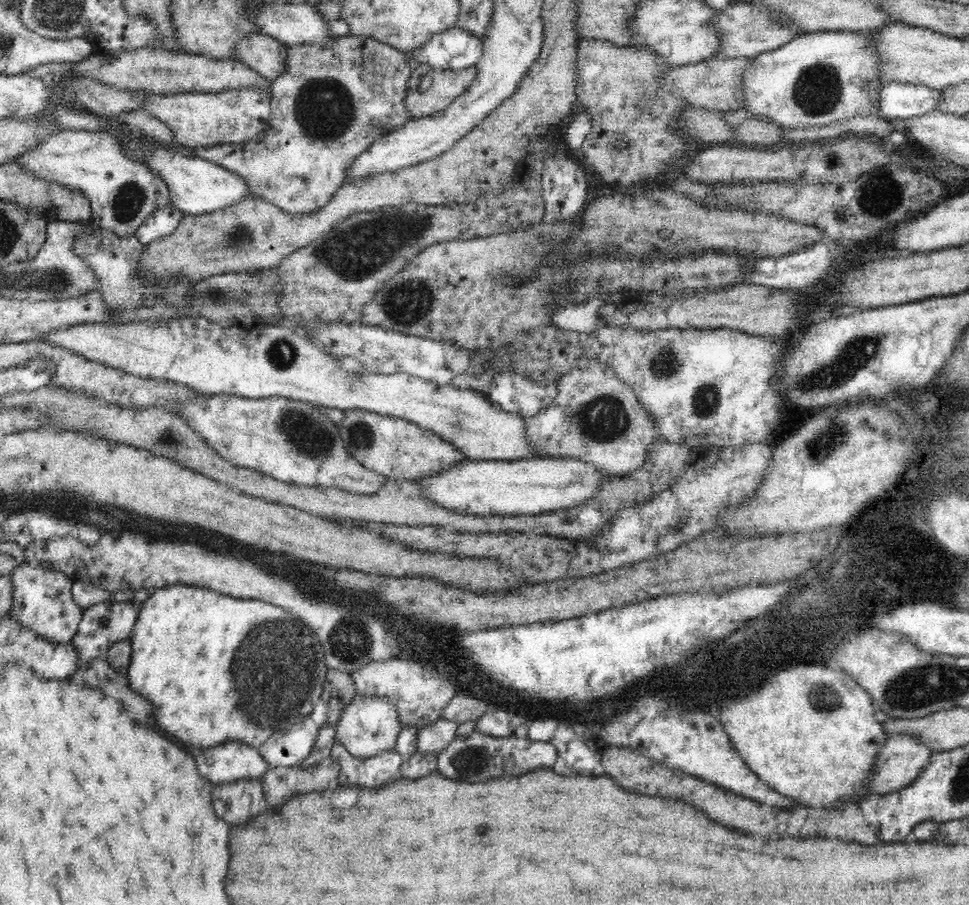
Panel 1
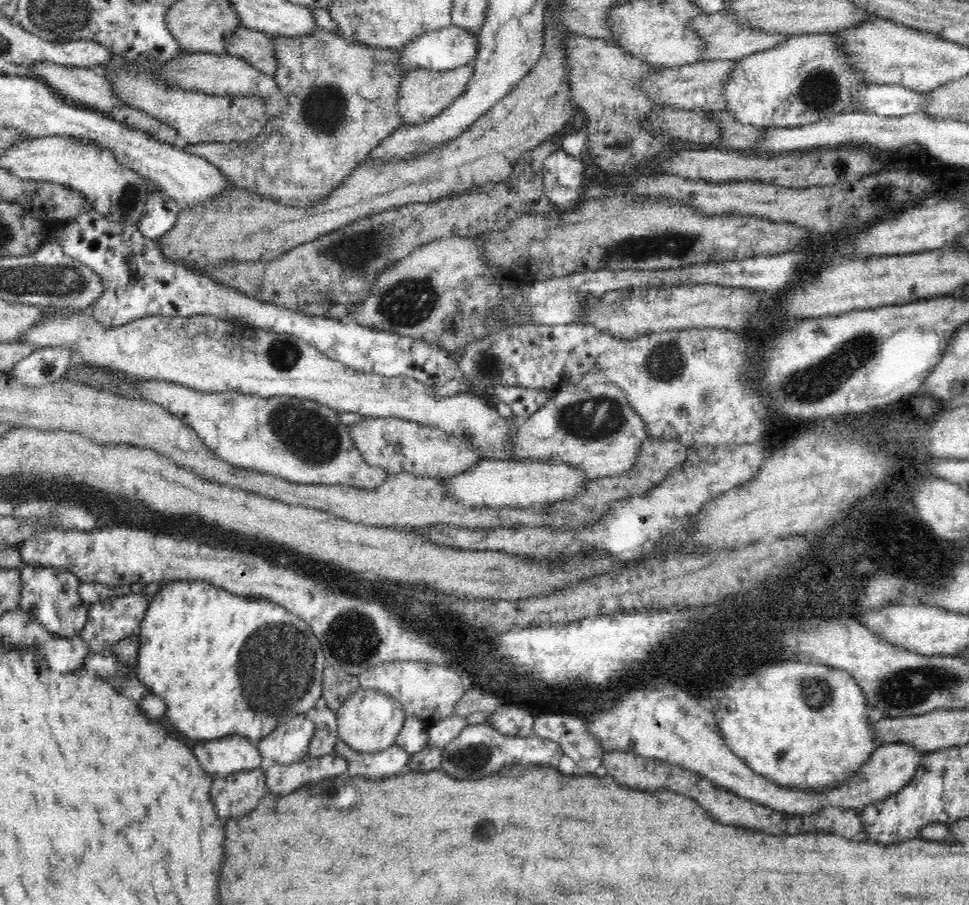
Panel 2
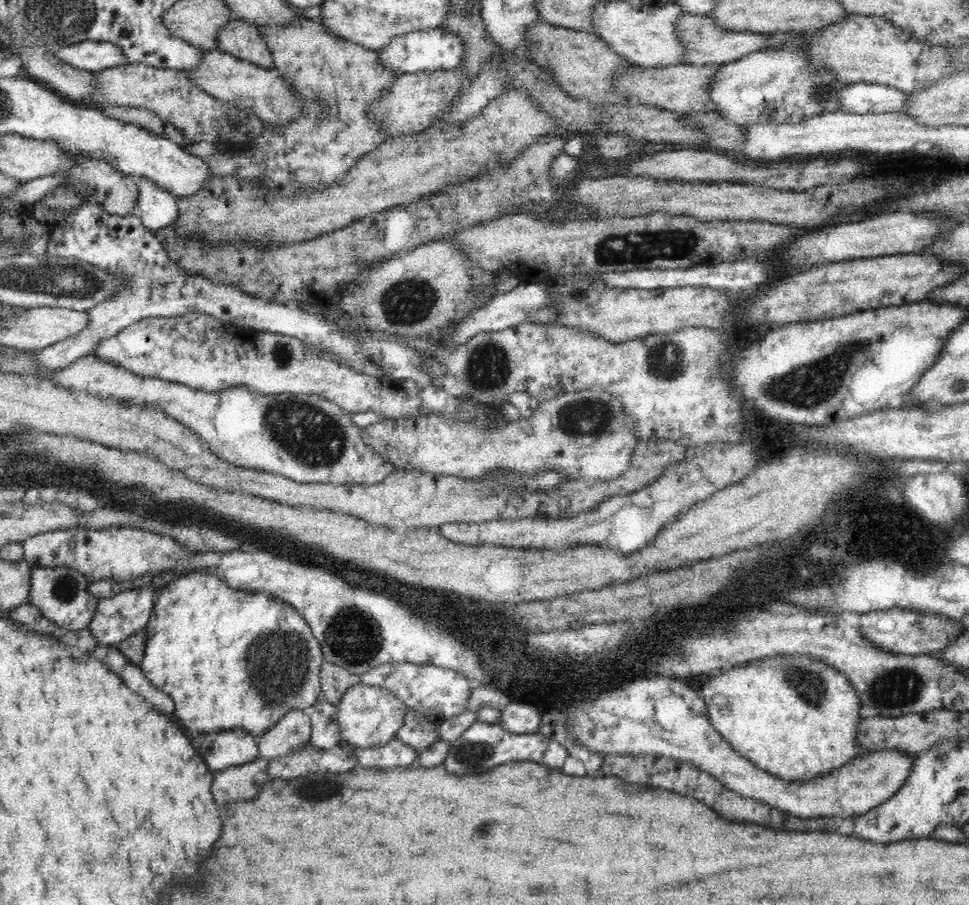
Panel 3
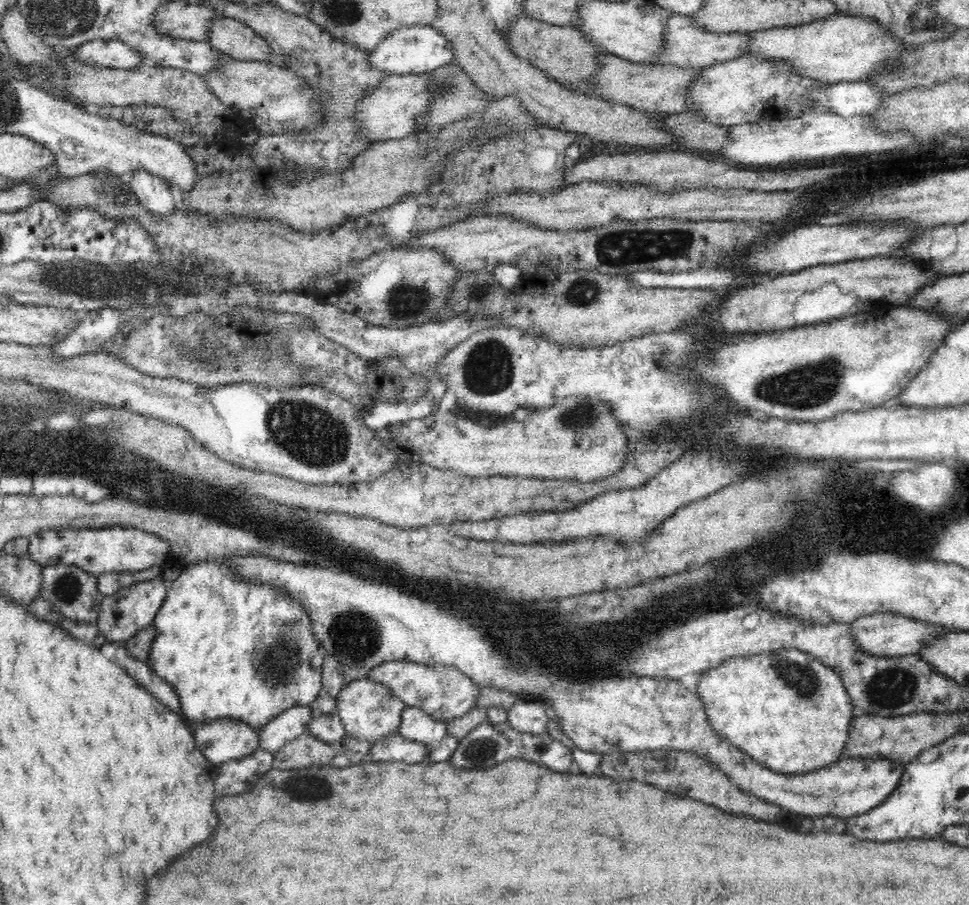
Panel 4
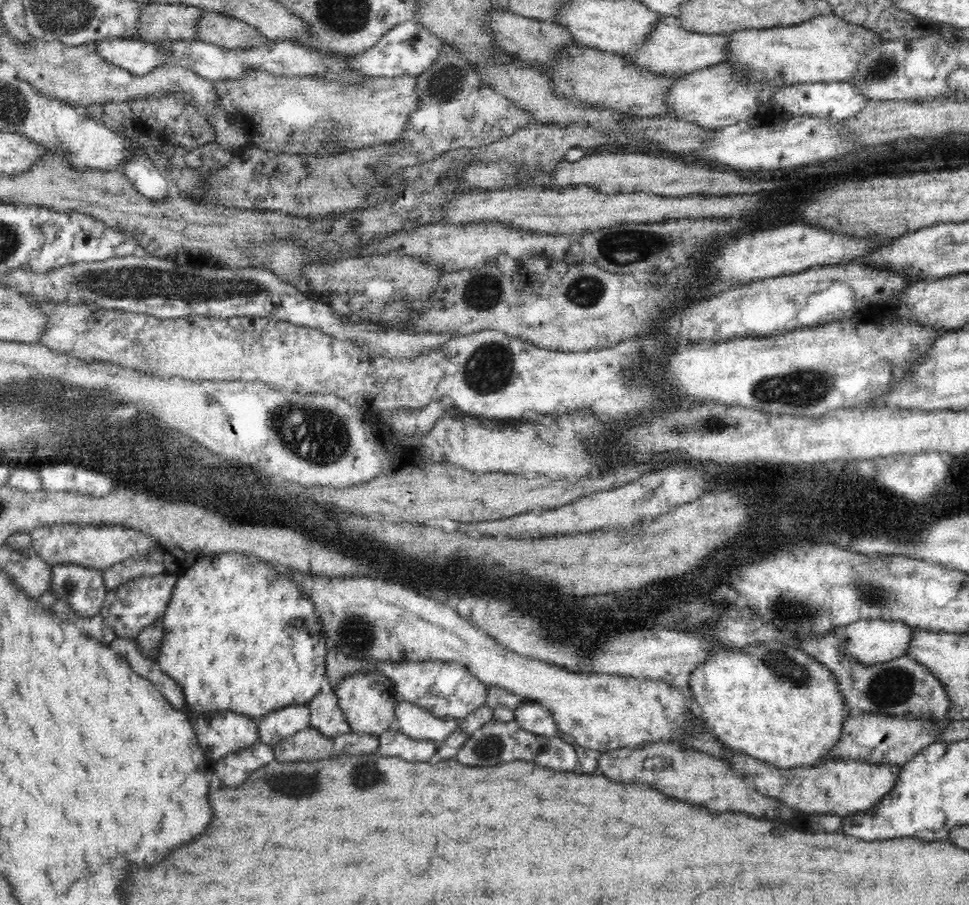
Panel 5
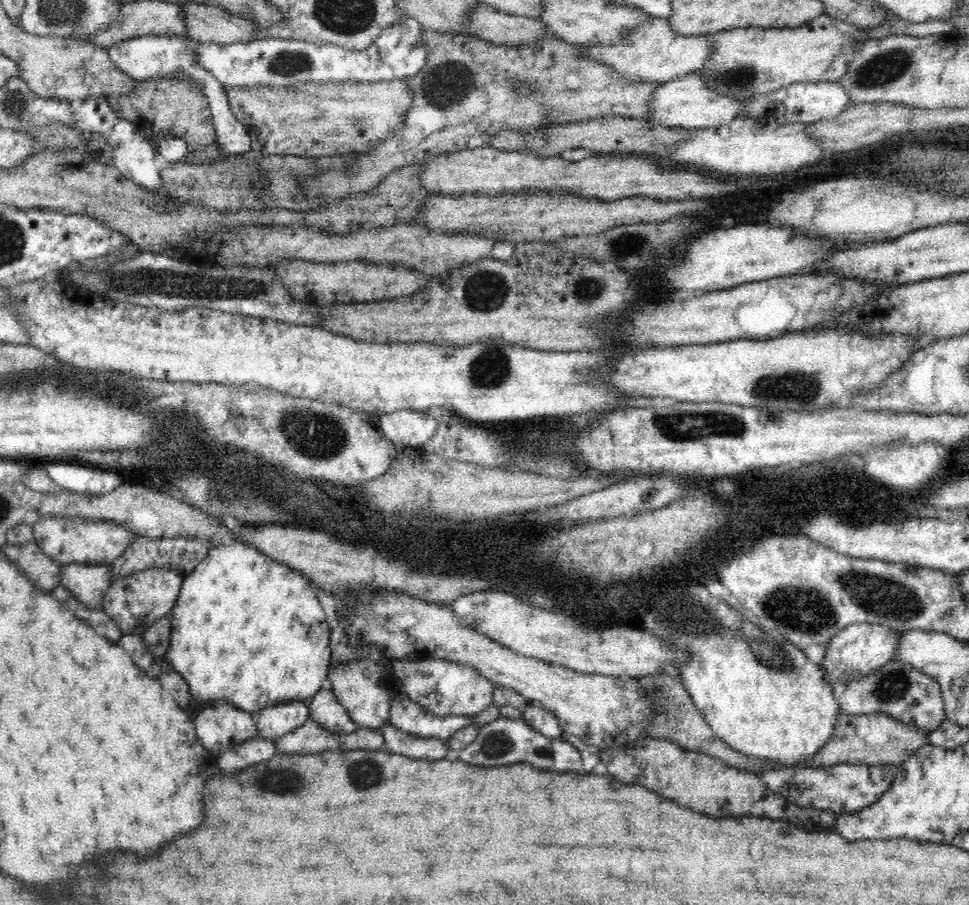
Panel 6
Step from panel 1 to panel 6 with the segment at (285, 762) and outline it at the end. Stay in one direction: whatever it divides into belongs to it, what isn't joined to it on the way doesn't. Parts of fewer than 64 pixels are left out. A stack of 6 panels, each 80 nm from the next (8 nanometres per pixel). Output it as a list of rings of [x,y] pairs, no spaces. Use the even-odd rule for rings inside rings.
[[[291,700],[272,705],[256,715],[257,736],[276,742],[300,728],[308,719],[309,708],[303,701]]]

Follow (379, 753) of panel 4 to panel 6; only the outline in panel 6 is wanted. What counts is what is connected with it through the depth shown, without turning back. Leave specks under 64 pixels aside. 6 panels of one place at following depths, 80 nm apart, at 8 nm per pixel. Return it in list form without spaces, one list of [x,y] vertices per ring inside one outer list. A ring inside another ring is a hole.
[[[389,722],[382,728],[383,748],[394,754],[404,754],[408,758],[424,758],[424,760],[440,760],[448,754],[446,742],[440,738],[422,738],[408,734]]]

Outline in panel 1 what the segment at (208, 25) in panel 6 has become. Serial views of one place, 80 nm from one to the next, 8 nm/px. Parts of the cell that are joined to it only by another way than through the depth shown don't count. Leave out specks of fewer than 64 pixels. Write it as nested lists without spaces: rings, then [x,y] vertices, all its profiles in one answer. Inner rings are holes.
[[[256,33],[239,42],[236,58],[266,81],[274,82],[286,70],[289,47],[264,33]]]

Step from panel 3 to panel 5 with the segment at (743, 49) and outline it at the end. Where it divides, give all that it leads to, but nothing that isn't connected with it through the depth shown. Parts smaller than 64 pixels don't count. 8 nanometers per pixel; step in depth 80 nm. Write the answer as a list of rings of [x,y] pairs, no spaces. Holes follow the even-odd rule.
[[[662,15],[655,32],[647,38],[645,45],[628,59],[653,74],[677,73],[681,78],[695,70],[726,61],[730,54],[730,41],[731,34],[716,35],[692,32],[682,26],[679,16]]]

